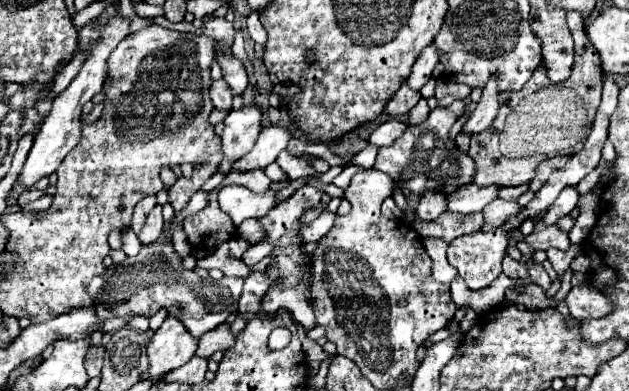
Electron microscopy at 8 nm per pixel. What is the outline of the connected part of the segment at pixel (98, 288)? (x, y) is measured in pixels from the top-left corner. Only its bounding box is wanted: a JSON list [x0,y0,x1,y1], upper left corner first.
[89,204,243,338]

